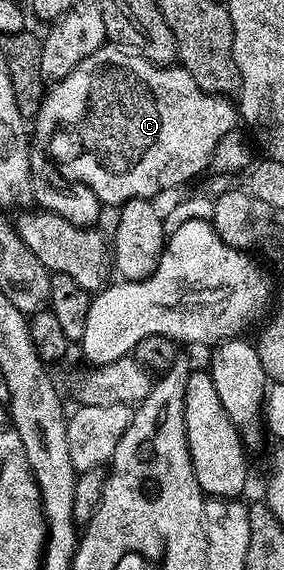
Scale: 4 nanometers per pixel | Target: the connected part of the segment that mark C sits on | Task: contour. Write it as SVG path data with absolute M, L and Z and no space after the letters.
M118 43L102 45L95 53L88 55L88 59L84 59L84 63L80 63L64 79L53 82L47 88L46 96L42 99L42 110L36 118L36 124L44 132L50 133L50 149L48 148L50 160L73 181L79 181L89 187L106 207L110 207L110 205L121 207L125 201L154 199L157 198L157 193L162 193L165 189L174 189L177 185L182 185L185 181L200 176L205 171L206 165L208 169L208 166L213 162L214 152L218 144L222 142L226 135L235 132L237 125L234 124L239 124L239 121L240 114L235 102L229 96L206 93L196 83L196 79L192 79L192 75L187 69L156 65L142 54L133 52Z

